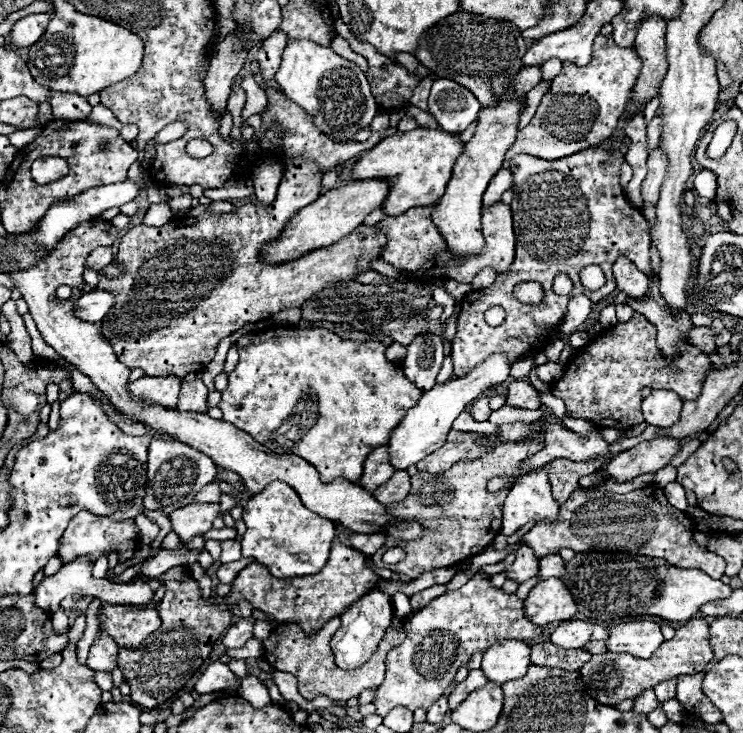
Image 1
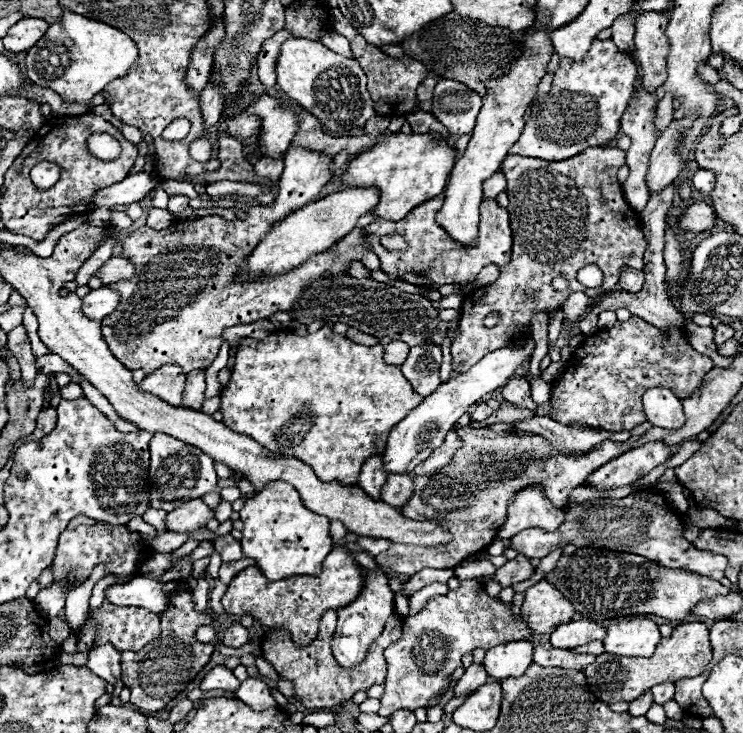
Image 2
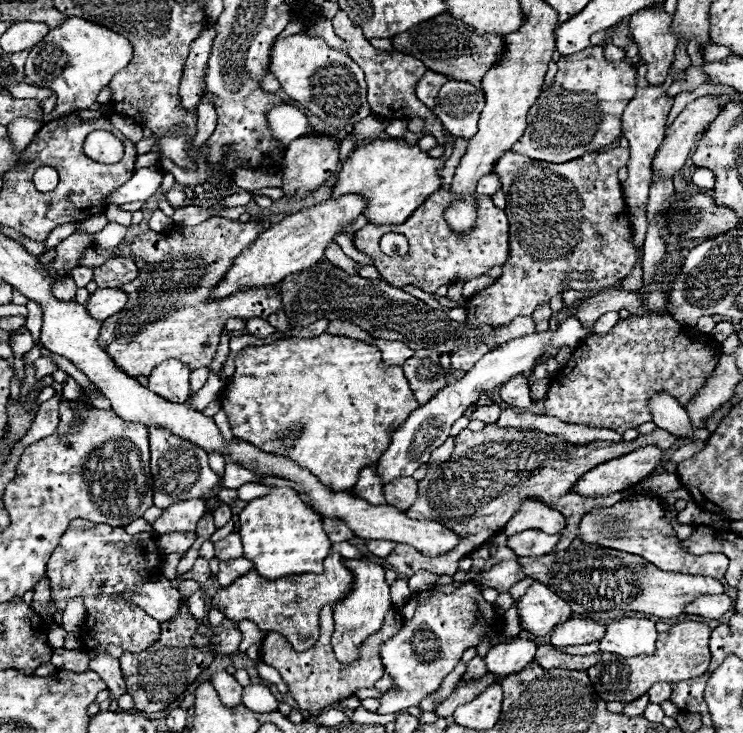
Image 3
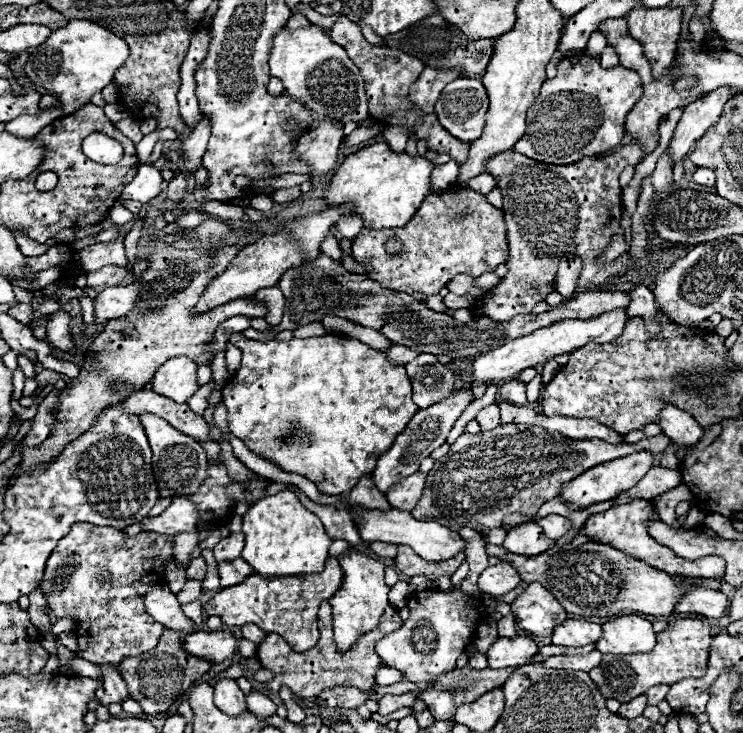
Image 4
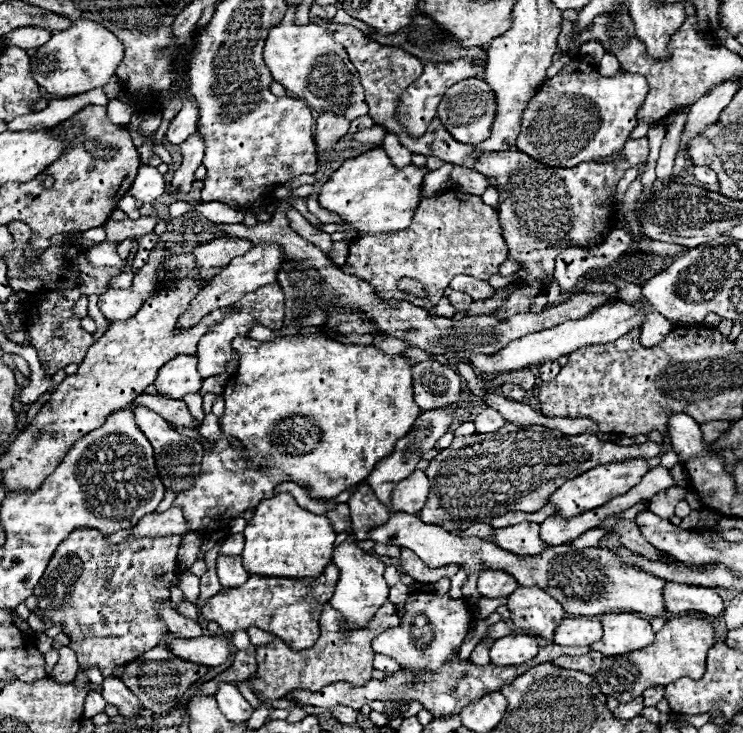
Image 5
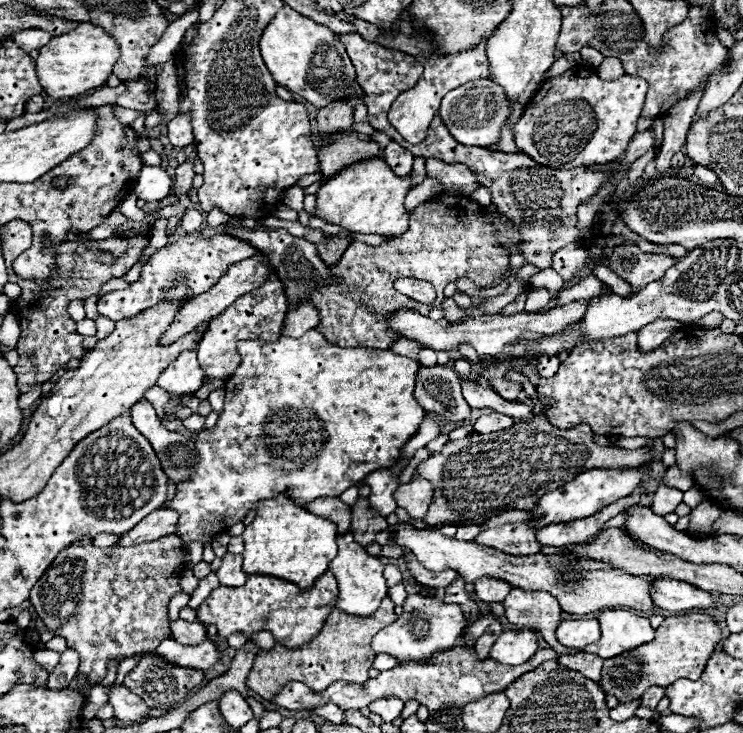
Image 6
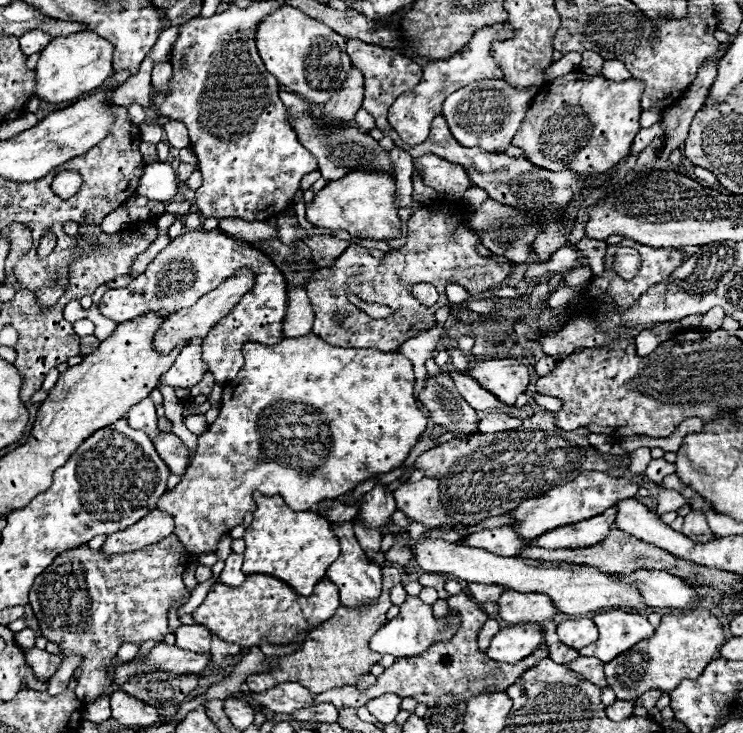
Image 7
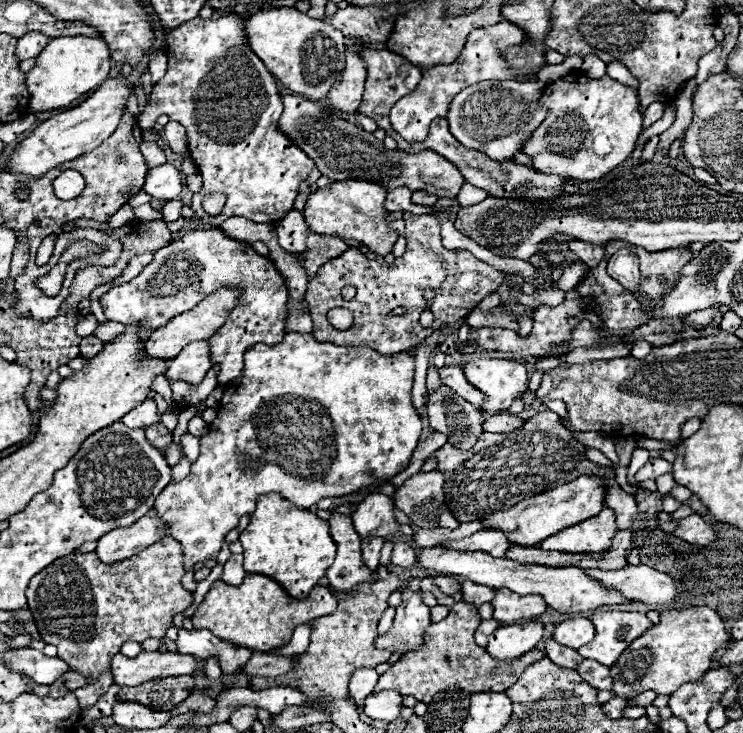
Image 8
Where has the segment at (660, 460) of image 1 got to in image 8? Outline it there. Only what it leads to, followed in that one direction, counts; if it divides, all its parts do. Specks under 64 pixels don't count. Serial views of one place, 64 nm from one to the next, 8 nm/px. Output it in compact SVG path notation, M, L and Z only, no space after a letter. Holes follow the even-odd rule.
M584 474L568 484L552 488L544 494L526 498L508 510L500 510L492 516L486 516L484 522L494 530L506 532L508 540L514 542L516 546L536 546L544 538L556 534L568 526L574 526L576 522L584 522L586 518L592 518L594 514L602 512L606 508L606 502L604 502L606 490L608 488L606 488L602 476L586 476Z

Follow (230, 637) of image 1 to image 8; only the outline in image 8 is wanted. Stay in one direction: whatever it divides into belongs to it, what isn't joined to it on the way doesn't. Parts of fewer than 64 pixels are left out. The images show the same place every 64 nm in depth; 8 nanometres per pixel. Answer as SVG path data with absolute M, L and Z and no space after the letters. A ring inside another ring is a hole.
M154 650L140 652L136 658L116 654L110 668L118 686L138 686L138 682L150 682L156 678L194 674L200 668L200 662L192 654Z

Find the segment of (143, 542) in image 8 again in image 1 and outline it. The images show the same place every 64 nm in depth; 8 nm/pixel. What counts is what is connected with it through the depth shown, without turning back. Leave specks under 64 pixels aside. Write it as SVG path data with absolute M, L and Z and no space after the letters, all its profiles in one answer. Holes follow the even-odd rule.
M190 502L184 508L178 508L174 514L170 514L172 530L180 536L180 544L186 546L194 536L202 536L212 528L214 518L220 516L220 504L218 502Z

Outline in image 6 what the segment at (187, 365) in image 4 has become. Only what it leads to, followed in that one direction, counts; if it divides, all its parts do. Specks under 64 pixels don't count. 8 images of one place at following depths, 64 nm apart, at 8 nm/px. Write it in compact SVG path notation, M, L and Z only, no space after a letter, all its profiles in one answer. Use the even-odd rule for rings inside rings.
M186 350L160 374L156 386L164 388L166 392L174 392L176 396L182 396L196 392L202 382L204 374L196 360L196 350Z

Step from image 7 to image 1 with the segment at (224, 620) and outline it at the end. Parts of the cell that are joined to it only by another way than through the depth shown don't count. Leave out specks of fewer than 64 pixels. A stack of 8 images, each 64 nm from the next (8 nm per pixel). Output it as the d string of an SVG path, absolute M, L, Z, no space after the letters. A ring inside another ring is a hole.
M334 544L330 550L330 558L326 568L320 574L314 576L298 576L298 578L274 578L270 570L258 562L246 566L238 574L238 578L232 582L232 590L228 594L226 604L232 608L240 602L240 598L246 598L252 602L254 608L264 610L270 614L276 622L298 622L306 634L314 634L320 630L322 624L326 624L330 618L340 616L346 608L350 608L358 598L368 594L372 588L382 588L386 594L404 592L406 582L392 582L380 578L372 568L366 564L366 556L350 546Z

